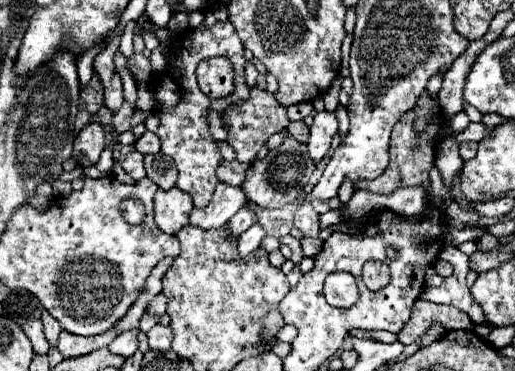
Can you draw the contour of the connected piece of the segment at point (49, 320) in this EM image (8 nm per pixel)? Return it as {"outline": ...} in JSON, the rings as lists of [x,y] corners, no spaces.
{"outline":[[[45,312],[45,314],[41,316],[41,322],[43,322],[43,332],[45,332],[45,336],[47,336],[49,344],[51,344],[51,346],[57,346],[59,332],[63,330],[63,328],[61,328],[61,324],[57,324],[57,320],[53,320],[53,316],[51,316],[49,312]]]}

